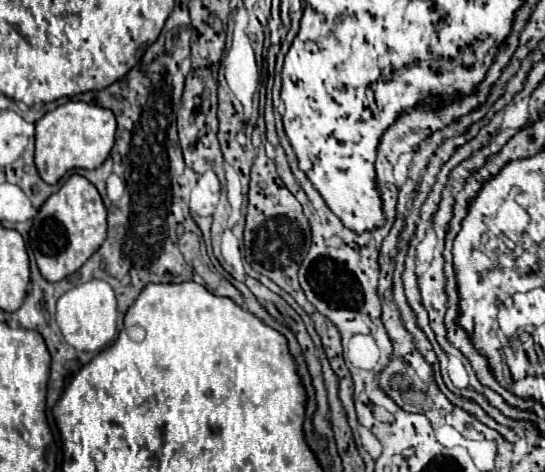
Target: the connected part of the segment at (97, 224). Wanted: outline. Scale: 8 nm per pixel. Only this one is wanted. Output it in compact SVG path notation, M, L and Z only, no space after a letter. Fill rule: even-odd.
M72 174L62 188L52 194L38 210L32 230L30 248L40 268L40 274L48 282L60 282L62 278L74 274L82 264L102 246L106 240L106 208L94 184L84 176Z

